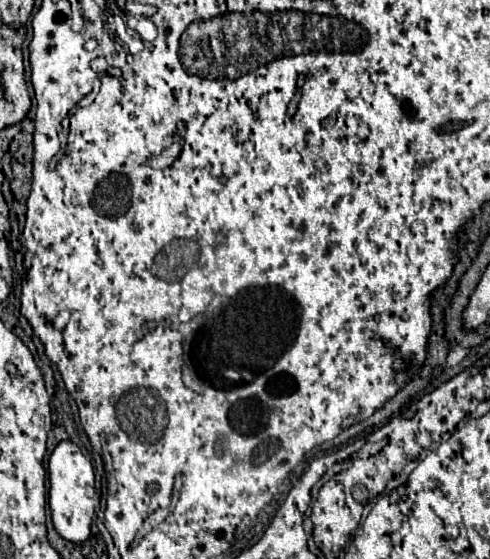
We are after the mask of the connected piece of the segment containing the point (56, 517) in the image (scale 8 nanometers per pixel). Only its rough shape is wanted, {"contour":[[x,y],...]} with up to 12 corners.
{"contour":[[62,440],[48,460],[56,532],[84,542],[94,518],[94,470]]}

